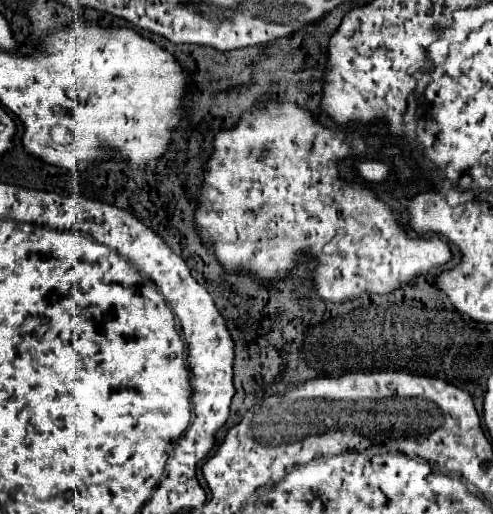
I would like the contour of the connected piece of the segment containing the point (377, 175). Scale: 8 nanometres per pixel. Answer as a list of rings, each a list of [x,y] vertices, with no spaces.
[[[358,163],[356,169],[366,181],[372,183],[380,183],[388,177],[388,167],[384,163]]]

